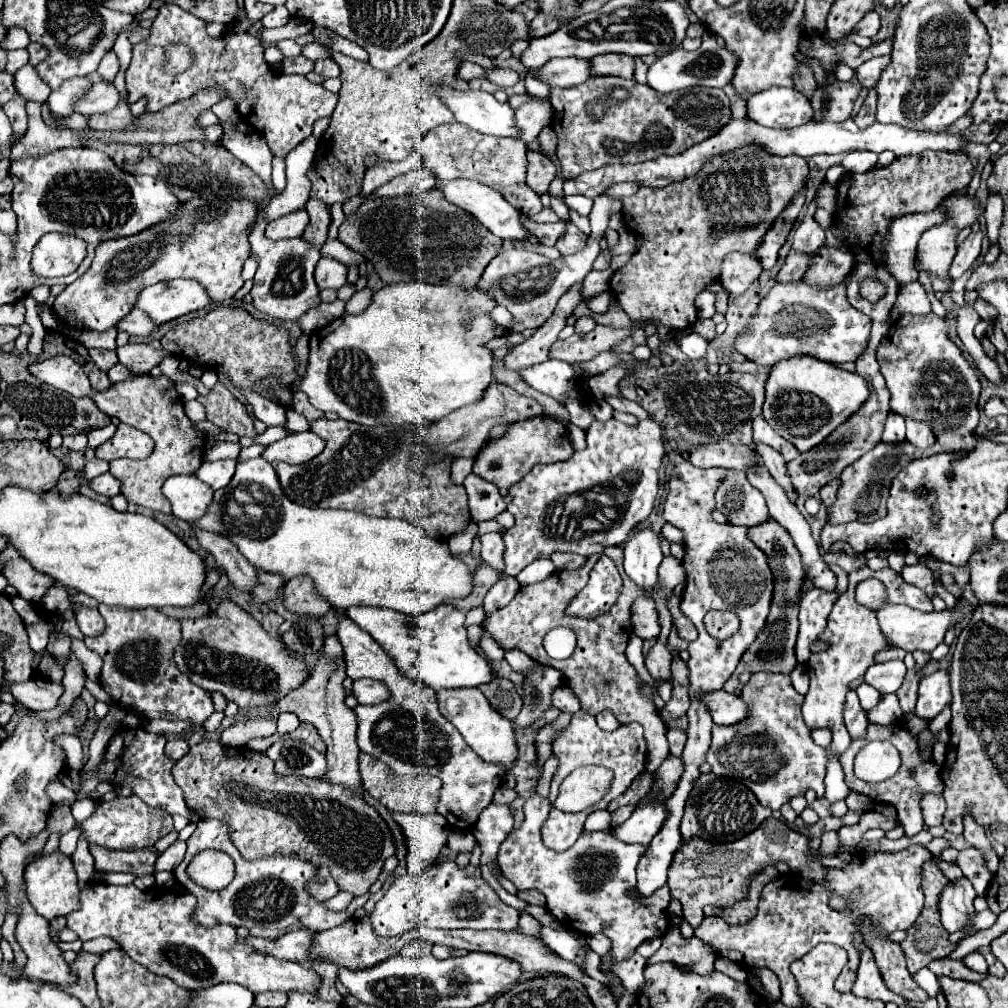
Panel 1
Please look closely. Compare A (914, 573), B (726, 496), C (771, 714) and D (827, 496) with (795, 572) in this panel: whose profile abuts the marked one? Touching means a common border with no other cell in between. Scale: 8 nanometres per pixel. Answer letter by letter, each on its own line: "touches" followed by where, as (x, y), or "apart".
A: apart
B: touches (758, 523)
C: touches (772, 671)
D: apart

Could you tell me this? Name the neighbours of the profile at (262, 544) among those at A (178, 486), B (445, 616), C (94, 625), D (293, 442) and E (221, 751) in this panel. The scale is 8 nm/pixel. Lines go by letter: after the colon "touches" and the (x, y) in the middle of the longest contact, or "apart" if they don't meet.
A: touches (206, 511)
B: touches (397, 611)
C: apart
D: touches (265, 459)
E: apart

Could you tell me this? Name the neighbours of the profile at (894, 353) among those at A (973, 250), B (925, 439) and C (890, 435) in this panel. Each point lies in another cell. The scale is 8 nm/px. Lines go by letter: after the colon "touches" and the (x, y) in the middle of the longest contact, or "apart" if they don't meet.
A: apart
B: touches (924, 422)
C: touches (898, 414)

